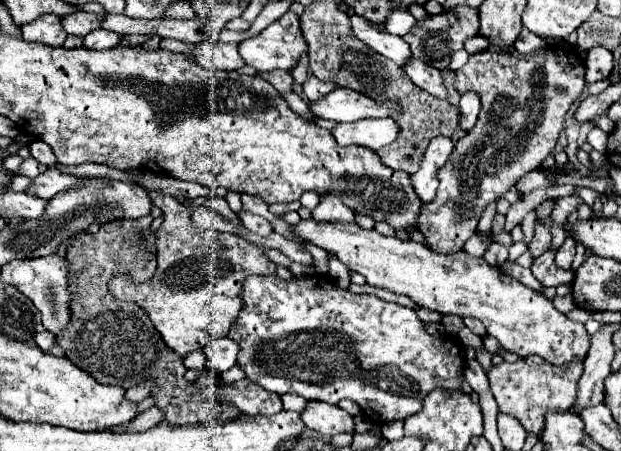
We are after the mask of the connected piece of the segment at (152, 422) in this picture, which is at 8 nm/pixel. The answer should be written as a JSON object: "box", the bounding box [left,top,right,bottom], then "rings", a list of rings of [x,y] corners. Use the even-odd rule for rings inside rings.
{"box":[109,407,163,433],"rings":[[[149,407],[147,411],[139,413],[131,423],[125,423],[125,425],[119,425],[119,427],[113,427],[109,431],[115,431],[115,433],[127,433],[127,431],[149,431],[153,429],[155,425],[159,425],[163,421],[163,411],[159,407]]]}

